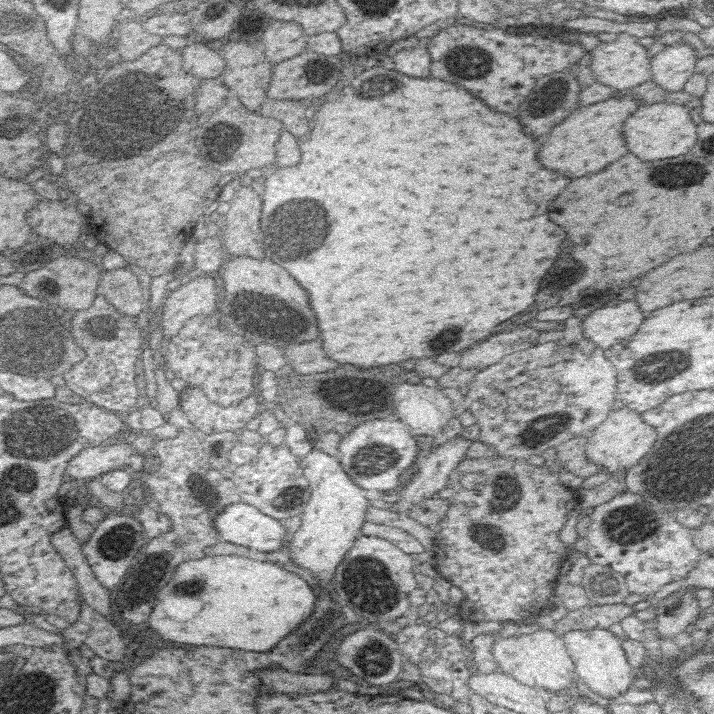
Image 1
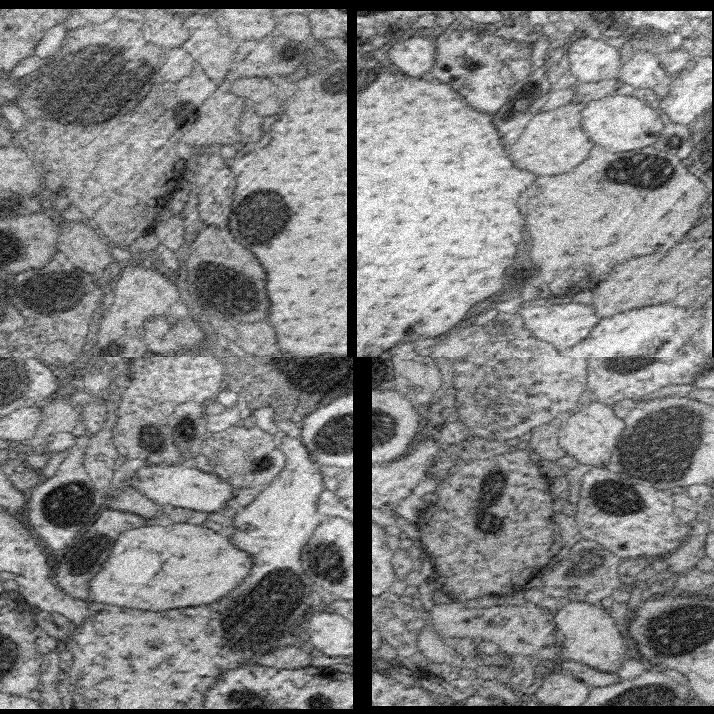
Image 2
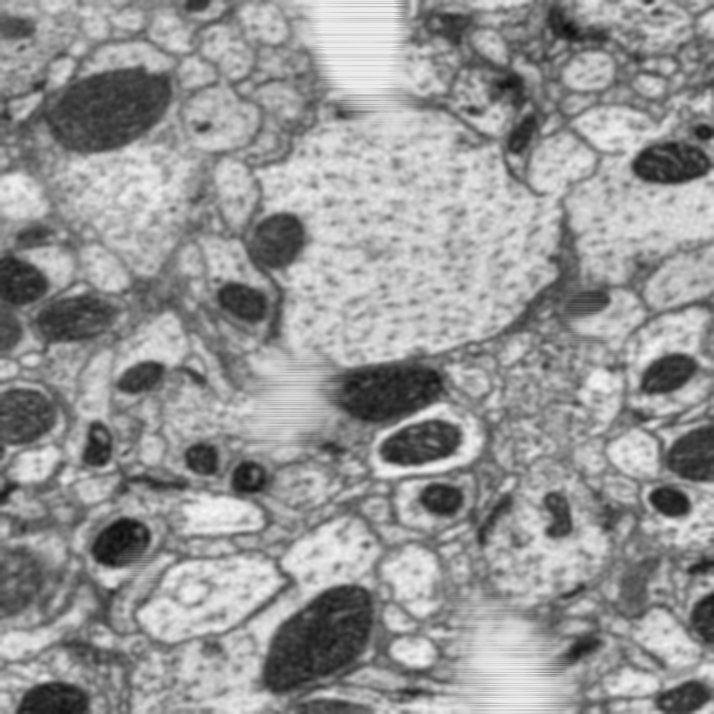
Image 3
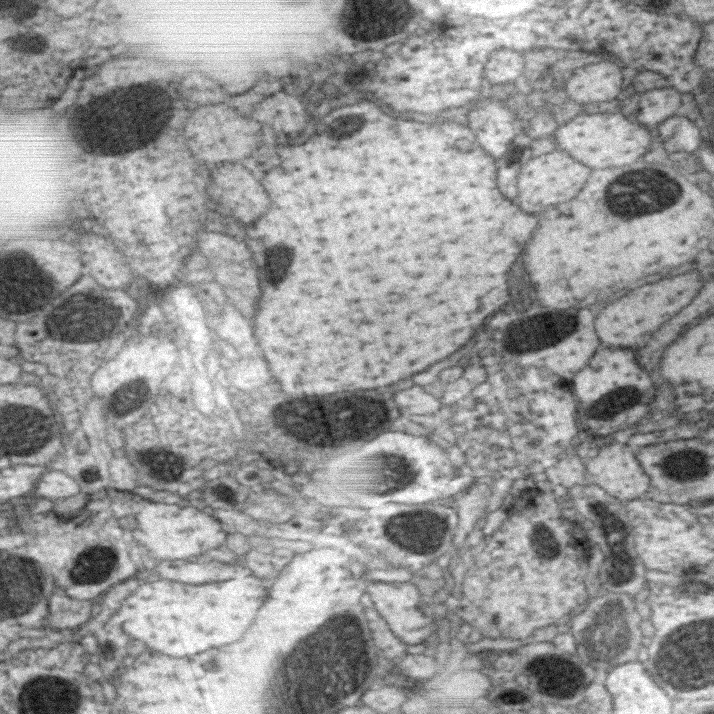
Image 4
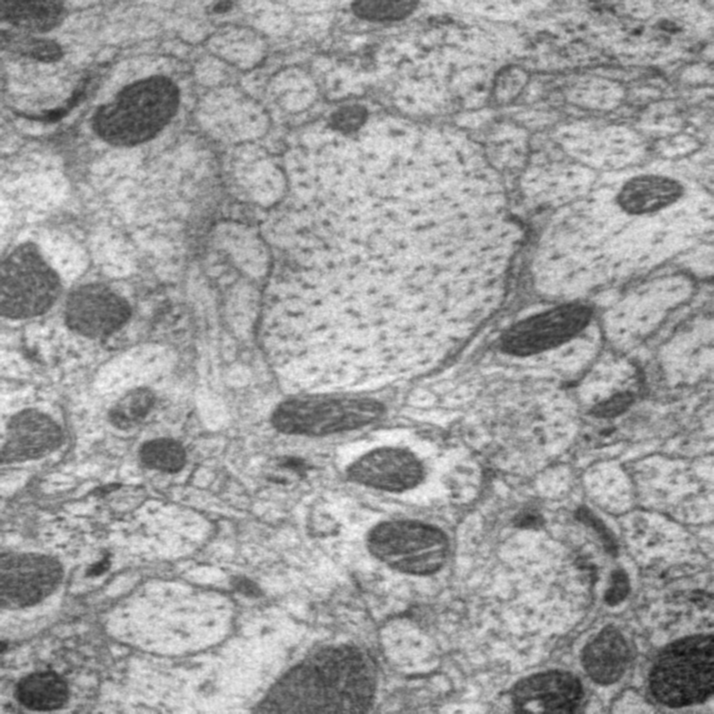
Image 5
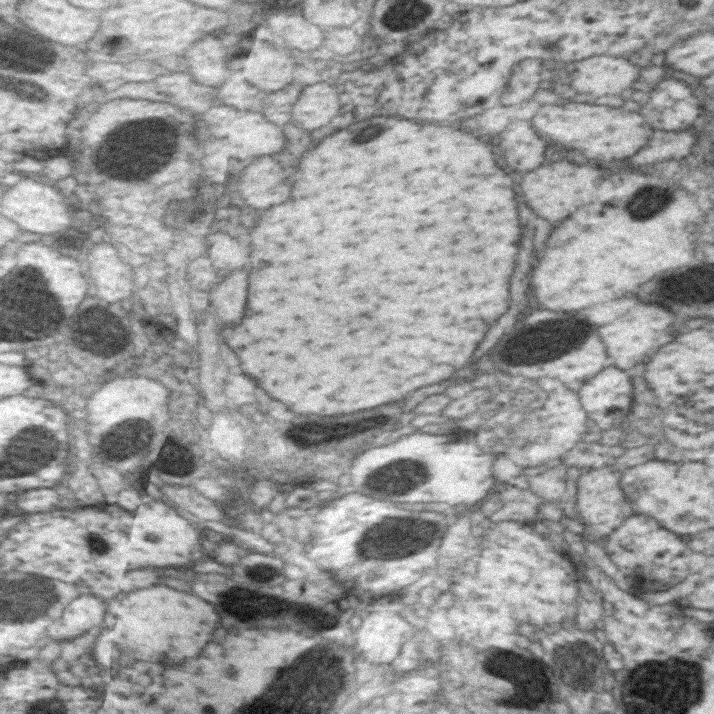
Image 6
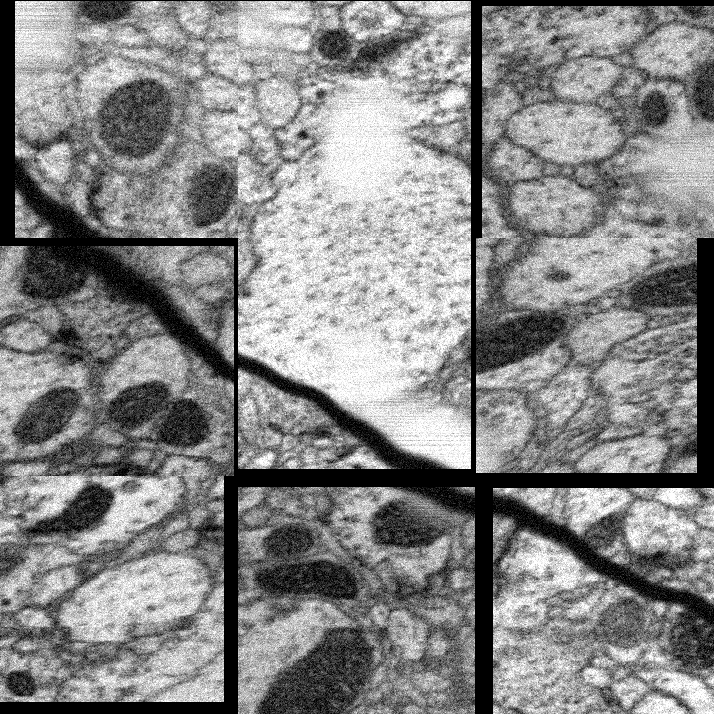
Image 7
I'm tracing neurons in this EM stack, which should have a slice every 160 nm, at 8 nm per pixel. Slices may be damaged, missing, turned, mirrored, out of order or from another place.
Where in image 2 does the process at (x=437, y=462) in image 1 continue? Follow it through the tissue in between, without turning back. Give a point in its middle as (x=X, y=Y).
(x=384, y=489)

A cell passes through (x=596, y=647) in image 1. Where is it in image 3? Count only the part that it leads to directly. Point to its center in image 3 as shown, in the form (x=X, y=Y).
(x=657, y=629)

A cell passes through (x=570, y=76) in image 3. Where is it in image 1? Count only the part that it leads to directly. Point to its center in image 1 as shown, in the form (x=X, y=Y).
(x=623, y=64)

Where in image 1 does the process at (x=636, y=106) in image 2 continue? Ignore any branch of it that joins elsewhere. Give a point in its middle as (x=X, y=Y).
(x=664, y=131)

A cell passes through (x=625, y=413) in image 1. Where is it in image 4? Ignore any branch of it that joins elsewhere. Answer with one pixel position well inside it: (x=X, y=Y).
(x=616, y=468)

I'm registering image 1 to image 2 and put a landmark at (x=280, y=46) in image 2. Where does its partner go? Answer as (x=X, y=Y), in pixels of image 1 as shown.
(x=309, y=64)

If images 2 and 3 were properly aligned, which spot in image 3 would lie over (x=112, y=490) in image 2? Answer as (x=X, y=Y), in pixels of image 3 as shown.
(x=170, y=518)

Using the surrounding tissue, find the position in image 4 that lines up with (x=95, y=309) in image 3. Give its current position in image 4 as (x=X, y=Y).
(x=100, y=313)

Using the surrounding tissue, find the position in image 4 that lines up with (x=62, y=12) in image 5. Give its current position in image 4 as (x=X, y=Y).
(x=46, y=13)

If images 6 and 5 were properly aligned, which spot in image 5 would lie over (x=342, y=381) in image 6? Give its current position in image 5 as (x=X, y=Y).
(x=339, y=366)

